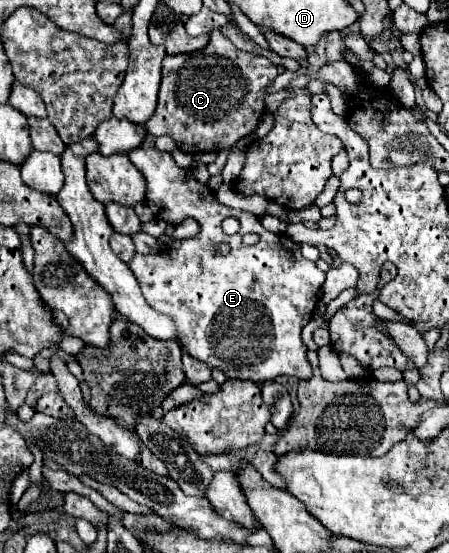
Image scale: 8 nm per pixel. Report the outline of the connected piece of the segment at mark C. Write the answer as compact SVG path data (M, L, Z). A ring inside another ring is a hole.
M213 30L203 50L165 56L157 108L145 130L153 136L171 136L187 154L231 148L257 128L265 112L267 86L275 78L277 68L265 56L241 52L219 30Z

